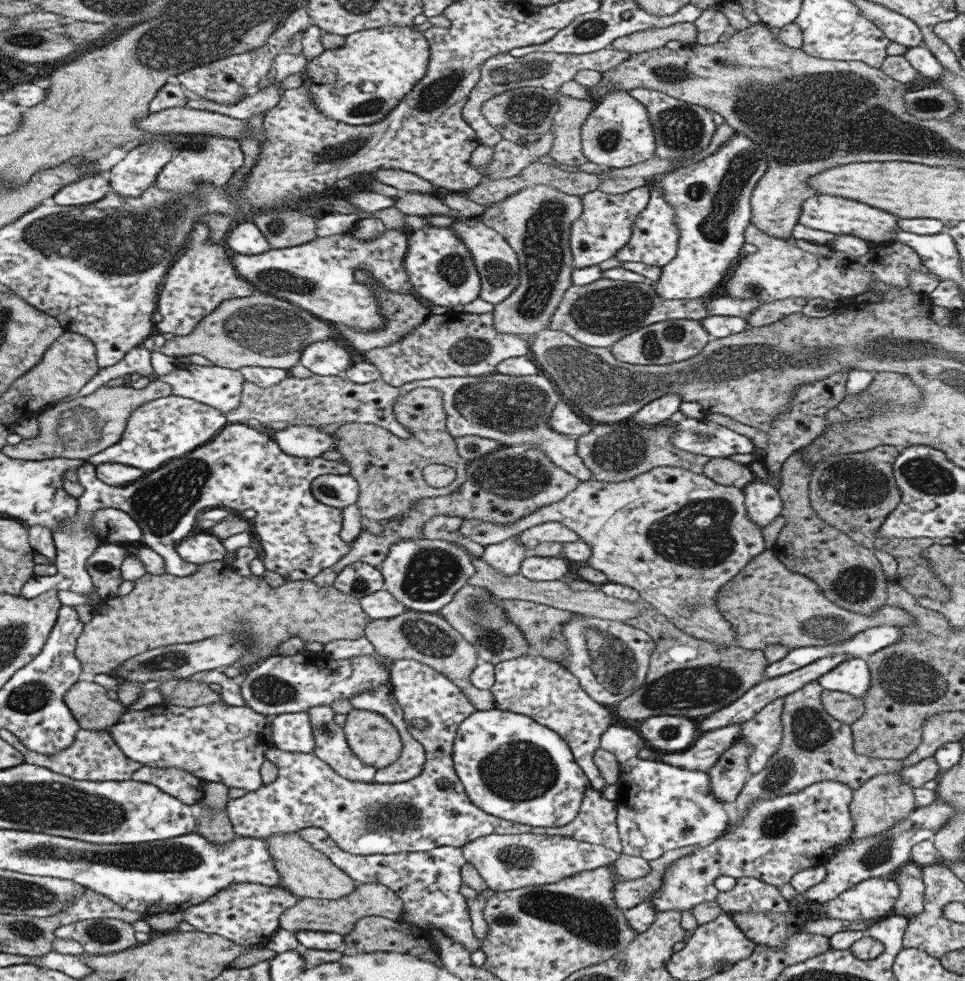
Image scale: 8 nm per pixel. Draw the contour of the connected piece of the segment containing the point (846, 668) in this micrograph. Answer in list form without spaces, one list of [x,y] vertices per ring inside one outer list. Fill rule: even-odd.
[[[850,657],[817,681],[823,689],[845,692],[863,700],[870,688],[871,676],[866,660]]]

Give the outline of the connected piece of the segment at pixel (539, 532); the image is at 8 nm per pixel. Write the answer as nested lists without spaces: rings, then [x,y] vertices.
[[[559,522],[537,524],[520,532],[516,537],[528,550],[536,548],[543,542],[572,543],[581,540],[576,532]]]

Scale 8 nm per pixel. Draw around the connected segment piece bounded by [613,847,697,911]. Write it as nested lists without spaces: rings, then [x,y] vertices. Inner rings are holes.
[[[682,847],[665,852],[658,860],[650,861],[650,872],[637,880],[618,880],[613,886],[613,899],[620,910],[626,910],[648,901],[663,885],[666,870],[680,857],[695,853],[696,848]]]

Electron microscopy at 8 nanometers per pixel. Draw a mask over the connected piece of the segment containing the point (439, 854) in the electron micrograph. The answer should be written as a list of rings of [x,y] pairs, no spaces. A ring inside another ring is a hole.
[[[304,828],[298,836],[316,850],[323,852],[340,870],[344,871],[357,885],[378,883],[393,890],[403,902],[401,920],[416,928],[437,928],[450,937],[450,941],[464,945],[472,953],[481,947],[473,932],[473,922],[467,900],[460,894],[462,888],[461,870],[466,863],[461,848],[438,847],[428,852],[400,852],[396,854],[353,855],[344,852],[320,828]]]

